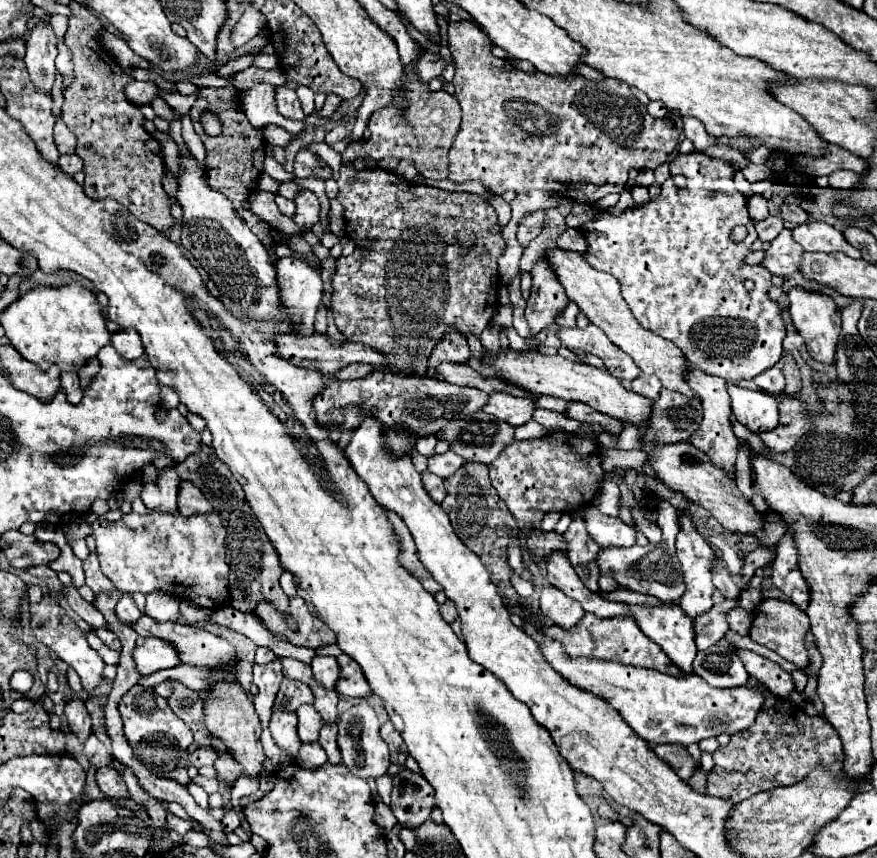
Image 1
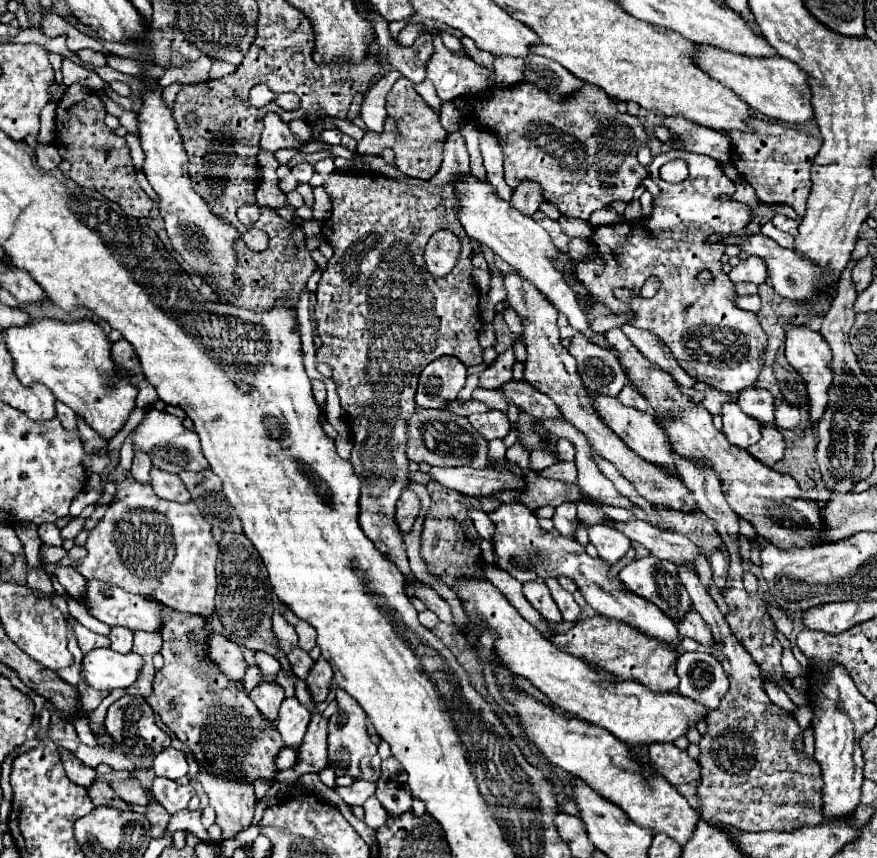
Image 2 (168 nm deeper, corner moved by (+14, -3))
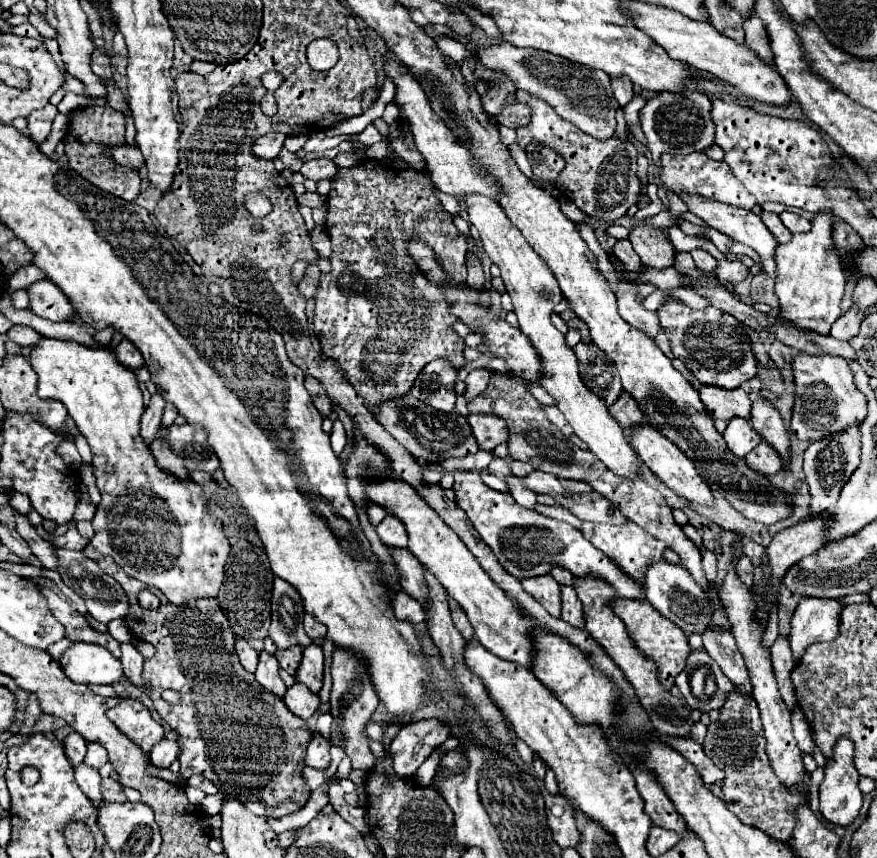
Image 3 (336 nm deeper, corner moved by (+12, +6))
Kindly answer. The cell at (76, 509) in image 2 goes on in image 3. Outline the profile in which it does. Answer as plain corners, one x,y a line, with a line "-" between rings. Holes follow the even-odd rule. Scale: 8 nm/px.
72,520
67,534
53,538
53,544
55,544
55,548
63,548
63,550
83,550
87,546
87,540
79,536
76,522

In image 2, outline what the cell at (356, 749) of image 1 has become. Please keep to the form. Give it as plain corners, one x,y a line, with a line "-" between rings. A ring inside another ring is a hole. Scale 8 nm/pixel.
337,687
337,713
329,719
329,767
335,771
337,777
351,775
357,777
361,773
359,761
367,755
377,753
377,747
371,743
367,735
367,717
361,705
353,701
341,687

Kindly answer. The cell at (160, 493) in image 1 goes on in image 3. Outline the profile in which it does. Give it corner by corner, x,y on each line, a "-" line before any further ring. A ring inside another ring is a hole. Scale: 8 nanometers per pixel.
153,394
149,406
145,408
145,412
143,412
143,416
141,416
141,436
143,436
143,440
145,440
147,446
151,446
151,440
155,438
155,434
157,434
159,428
161,428
163,406
165,406
163,396

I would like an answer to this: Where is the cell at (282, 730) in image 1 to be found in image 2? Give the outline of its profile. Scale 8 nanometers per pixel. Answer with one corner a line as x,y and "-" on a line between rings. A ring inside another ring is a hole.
259,683
251,693
249,697
253,699
253,703
257,705
257,709
263,713
263,717
267,717
269,721
275,721
277,719
277,713
279,713
279,705
281,701
285,699
285,693
281,689
281,685
277,683

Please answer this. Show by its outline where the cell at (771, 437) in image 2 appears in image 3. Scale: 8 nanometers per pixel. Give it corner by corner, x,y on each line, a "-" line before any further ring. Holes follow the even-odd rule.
765,440
761,444
757,444
747,456
745,456
747,464
759,472
763,472
765,476
775,474
777,470
783,468
783,460
781,456
775,452
775,448
771,448

